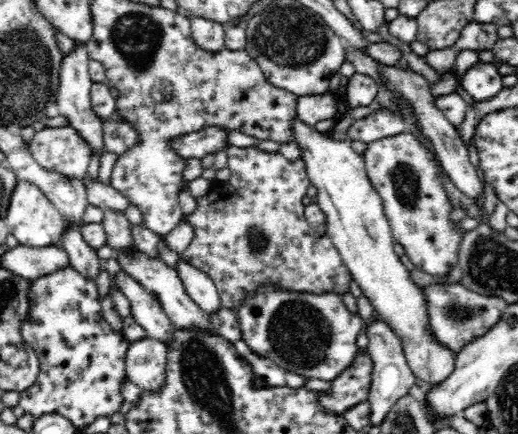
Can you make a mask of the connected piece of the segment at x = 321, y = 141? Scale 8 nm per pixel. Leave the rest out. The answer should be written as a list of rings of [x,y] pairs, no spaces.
[[[299,119],[293,122],[292,128],[296,143],[302,152],[301,159],[305,162],[307,177],[317,188],[316,203],[326,217],[325,235],[335,244],[343,264],[348,268],[348,273],[361,288],[362,295],[369,300],[373,310],[400,340],[403,354],[407,358],[407,364],[415,376],[416,383],[419,386],[426,385],[426,392],[429,391],[451,375],[455,369],[456,352],[441,344],[429,326],[429,306],[427,306],[425,289],[411,280],[411,271],[405,267],[401,257],[393,250],[396,240],[393,239],[392,229],[384,212],[383,200],[368,178],[362,154],[357,153],[346,138],[335,140]]]

